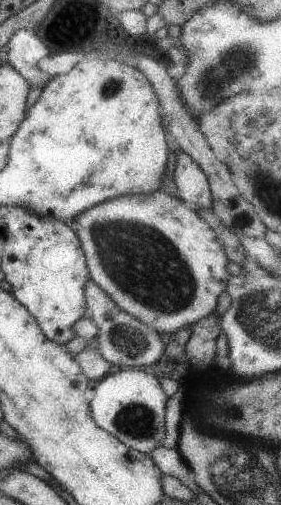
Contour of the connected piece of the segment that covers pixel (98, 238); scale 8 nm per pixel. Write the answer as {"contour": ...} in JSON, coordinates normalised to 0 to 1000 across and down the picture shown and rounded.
{"contour":[[[584,376],[495,384],[495,388],[480,388],[480,384],[473,388],[423,388],[313,412],[302,420],[288,420],[274,432],[260,432],[256,442],[246,440],[246,444],[263,451],[267,467],[281,471],[281,483],[288,483],[288,495],[302,501],[320,552],[388,582],[445,622],[459,622],[459,626],[502,634],[509,642],[537,646],[559,661],[598,659],[616,665],[623,657],[683,650],[687,642],[708,638],[715,630],[765,620],[772,594],[808,566],[808,554],[815,554],[815,539],[808,539],[804,529],[819,517],[744,442],[708,430],[708,424],[687,412],[665,408],[651,396],[598,386]]]}

